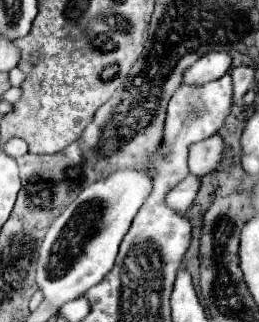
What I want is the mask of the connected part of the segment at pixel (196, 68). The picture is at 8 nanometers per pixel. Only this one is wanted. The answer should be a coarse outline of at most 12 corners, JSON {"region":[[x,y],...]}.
{"region":[[211,51],[185,71],[185,83],[201,85],[231,69],[227,51]]}

